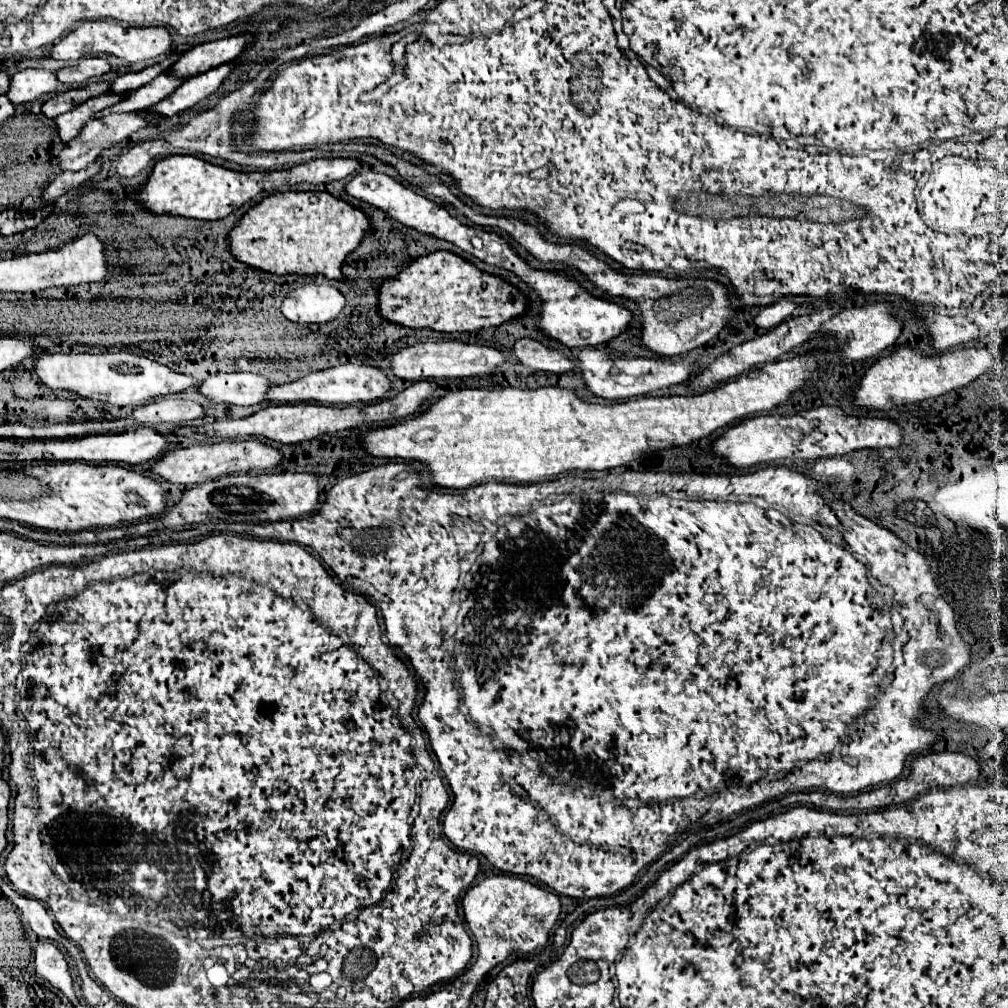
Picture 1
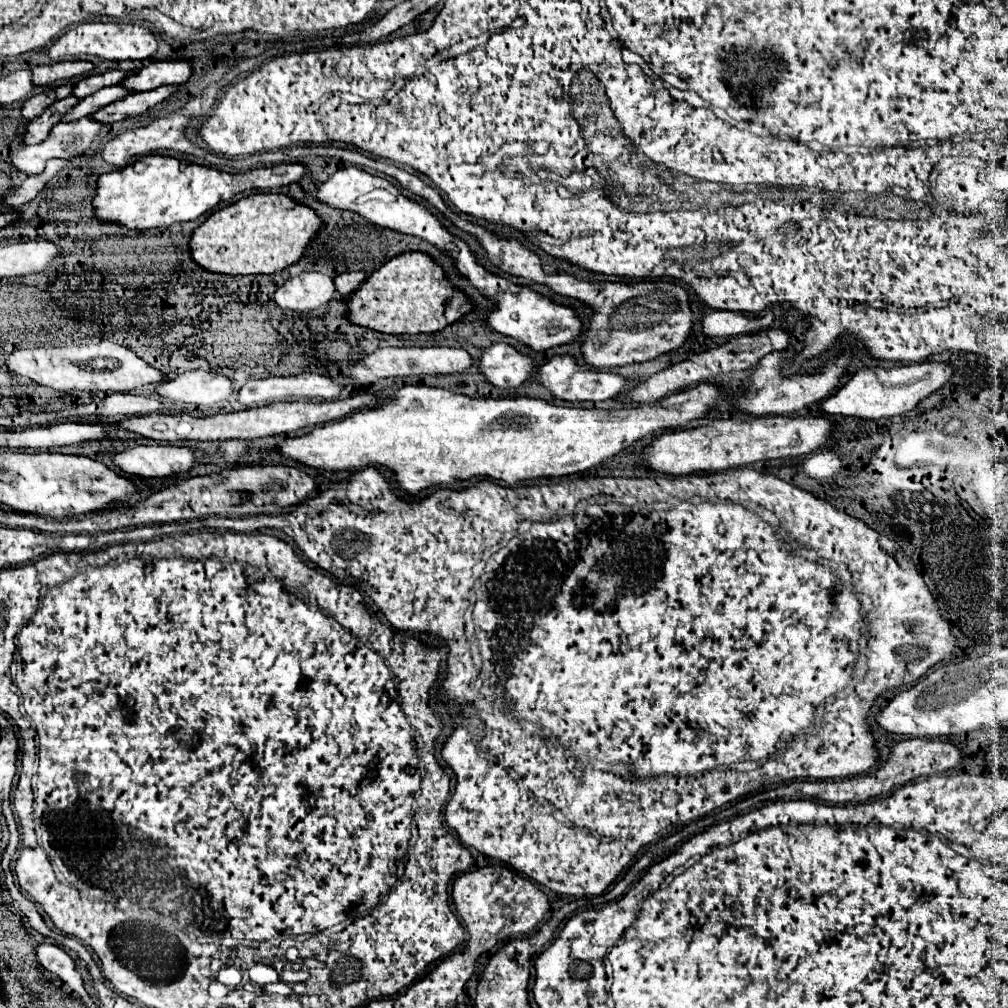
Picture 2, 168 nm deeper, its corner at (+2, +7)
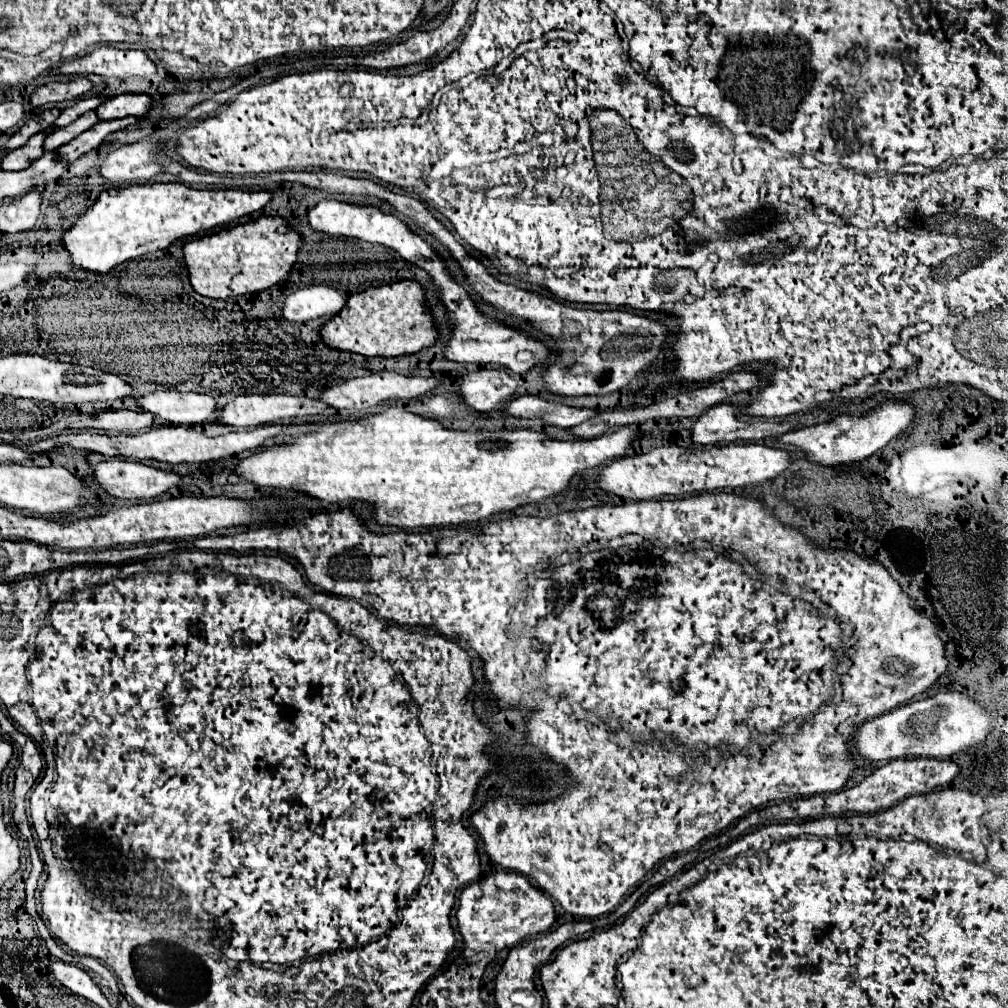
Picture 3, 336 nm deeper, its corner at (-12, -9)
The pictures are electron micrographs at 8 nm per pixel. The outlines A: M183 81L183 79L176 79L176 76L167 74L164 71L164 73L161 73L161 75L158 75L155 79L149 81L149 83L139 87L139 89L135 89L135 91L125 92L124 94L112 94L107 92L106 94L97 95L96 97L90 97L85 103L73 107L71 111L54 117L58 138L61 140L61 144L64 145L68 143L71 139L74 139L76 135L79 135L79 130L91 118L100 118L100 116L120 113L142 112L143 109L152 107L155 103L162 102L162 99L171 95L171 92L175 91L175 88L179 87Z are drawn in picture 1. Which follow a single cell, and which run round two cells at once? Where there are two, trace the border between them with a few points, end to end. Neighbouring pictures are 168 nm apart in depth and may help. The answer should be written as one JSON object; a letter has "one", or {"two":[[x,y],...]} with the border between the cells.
{"A":{"two":[[128,94],[111,106],[103,108],[96,117]]}}

